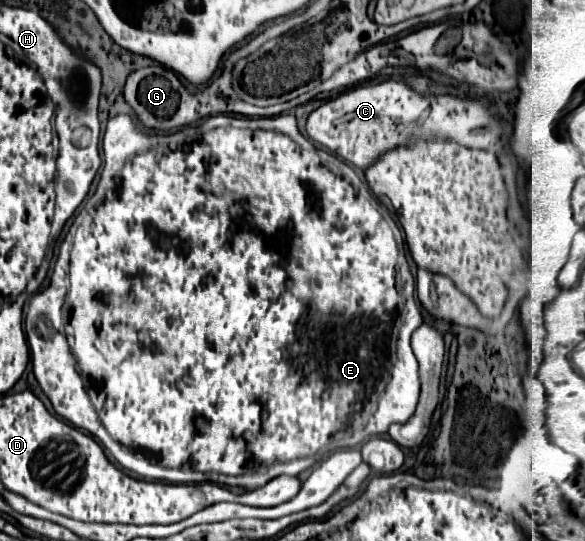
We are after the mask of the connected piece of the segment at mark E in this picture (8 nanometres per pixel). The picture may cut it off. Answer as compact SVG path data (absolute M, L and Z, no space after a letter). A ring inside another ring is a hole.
M121 114L108 120L102 148L104 168L96 191L88 202L84 202L60 245L50 286L30 298L24 318L33 373L44 394L50 398L56 414L72 422L76 428L84 428L94 438L98 436L100 444L123 469L142 479L166 480L172 484L210 482L226 487L244 486L248 490L264 486L272 476L298 476L302 470L315 466L338 450L352 450L368 436L384 434L390 422L408 422L420 396L418 362L410 348L410 334L422 324L422 310L415 298L416 283L405 256L403 234L356 168L338 160L334 154L316 148L298 130L296 117L292 114L253 119L238 114L218 114L207 117L196 126L184 126L170 134L145 134L133 116ZM396 340L397 360L390 370L390 382L386 384L386 392L380 398L376 412L370 416L370 422L366 422L366 430L362 430L364 426L357 426L357 416L364 412L374 390L380 386L380 380L384 380L378 378L378 362L386 362L384 368L388 368L388 354L394 350Z

